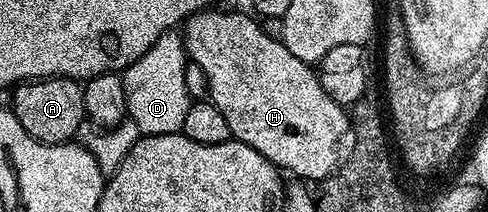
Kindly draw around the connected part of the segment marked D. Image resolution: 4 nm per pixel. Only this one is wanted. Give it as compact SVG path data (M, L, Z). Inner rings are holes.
M179 30L162 33L138 61L134 61L122 72L126 93L126 115L141 135L175 135L183 132L190 96L186 89L186 65L188 50L184 48L184 37Z

